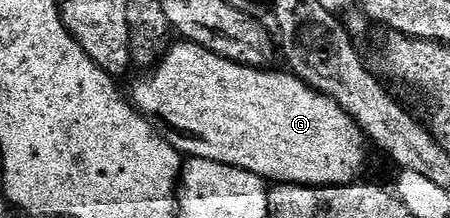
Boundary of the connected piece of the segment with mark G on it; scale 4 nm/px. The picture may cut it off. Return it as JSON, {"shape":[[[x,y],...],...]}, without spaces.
{"shape":[[[179,41],[168,50],[167,54],[155,64],[153,70],[144,79],[139,79],[129,90],[129,98],[132,107],[139,112],[143,118],[151,122],[151,126],[159,132],[159,135],[179,152],[180,156],[193,159],[208,159],[217,161],[221,165],[233,165],[245,169],[254,175],[260,175],[265,181],[272,184],[296,183],[302,187],[343,187],[346,183],[354,183],[360,178],[363,166],[367,163],[367,147],[369,140],[363,131],[356,125],[355,119],[337,105],[329,97],[325,97],[320,91],[314,91],[312,87],[300,81],[296,75],[288,73],[286,70],[275,71],[276,69],[260,69],[257,67],[245,67],[242,63],[234,63],[209,49],[205,49],[196,43]]]}

